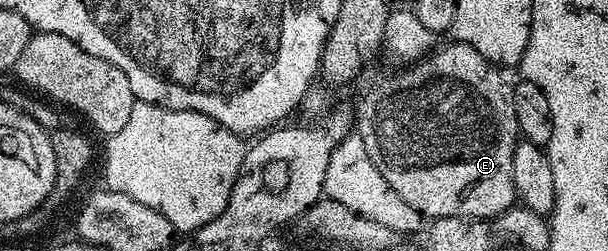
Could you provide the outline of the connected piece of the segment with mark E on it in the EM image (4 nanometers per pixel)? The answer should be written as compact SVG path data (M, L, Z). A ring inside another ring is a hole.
M452 40L451 45L436 48L427 54L421 61L416 61L410 67L399 71L395 78L387 77L380 85L371 85L363 93L359 101L359 109L354 110L353 125L360 139L365 143L365 151L369 151L369 159L373 159L373 167L385 175L385 183L413 207L425 219L437 217L496 217L512 208L516 204L515 188L513 187L513 151L519 144L519 128L517 127L517 115L513 111L513 85L502 77L500 70L486 61L473 47L465 43Z

